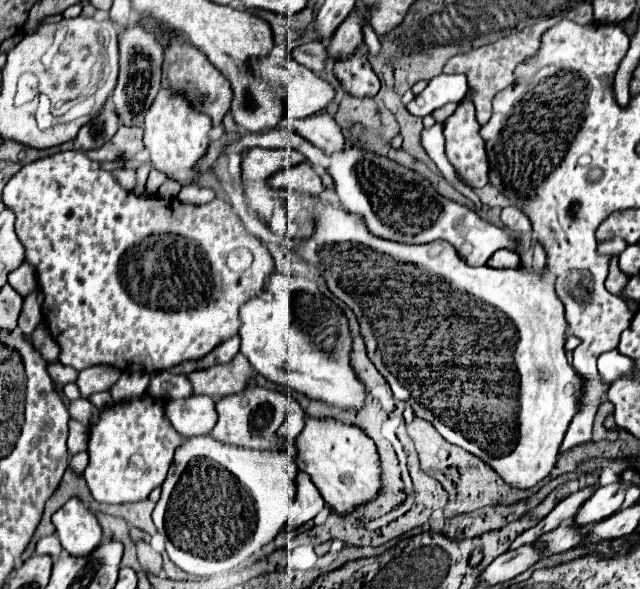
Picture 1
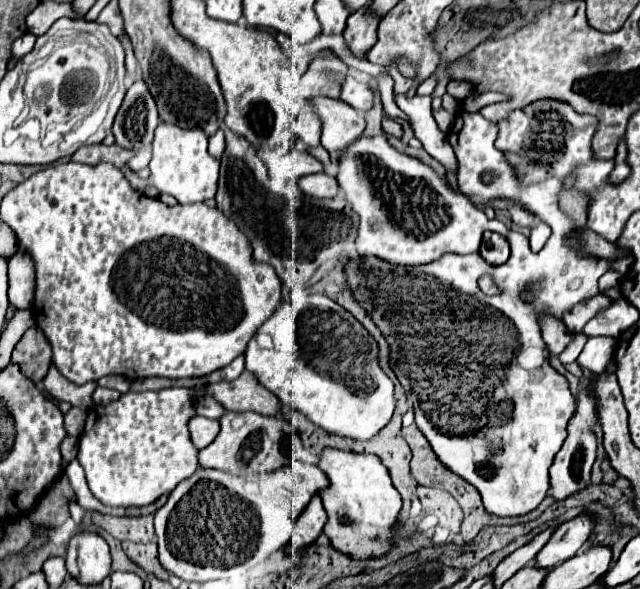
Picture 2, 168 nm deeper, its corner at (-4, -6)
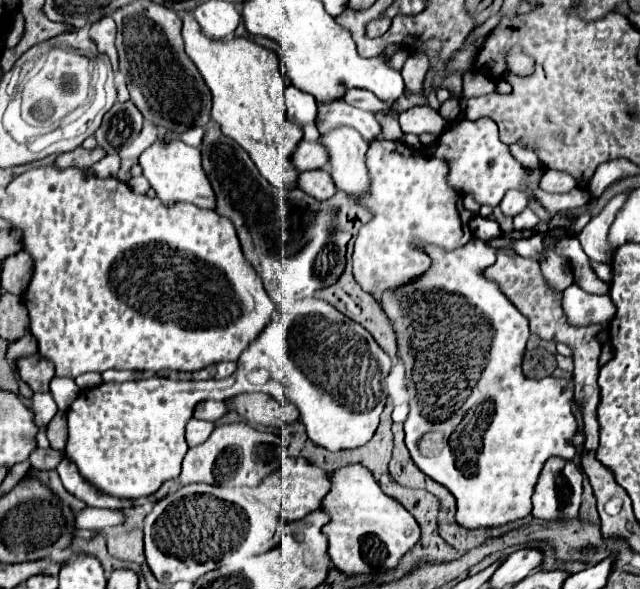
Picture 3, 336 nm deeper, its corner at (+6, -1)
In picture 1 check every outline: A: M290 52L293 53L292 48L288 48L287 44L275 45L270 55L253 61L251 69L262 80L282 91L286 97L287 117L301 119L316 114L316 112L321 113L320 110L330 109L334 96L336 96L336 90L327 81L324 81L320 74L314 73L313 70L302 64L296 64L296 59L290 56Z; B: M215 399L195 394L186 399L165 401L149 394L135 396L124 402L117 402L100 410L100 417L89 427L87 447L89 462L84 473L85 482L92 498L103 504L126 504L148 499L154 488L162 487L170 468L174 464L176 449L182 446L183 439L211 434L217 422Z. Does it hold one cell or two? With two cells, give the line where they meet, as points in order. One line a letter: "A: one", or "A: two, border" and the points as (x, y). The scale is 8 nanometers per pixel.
A: one
B: two, border (166, 401), (164, 405), (165, 416), (172, 424), (172, 427), (183, 438)

